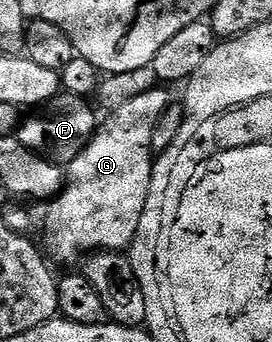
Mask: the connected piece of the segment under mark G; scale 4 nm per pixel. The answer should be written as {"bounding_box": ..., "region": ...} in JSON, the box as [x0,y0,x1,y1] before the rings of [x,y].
{"bounding_box":[43,86,171,265],"region":[[[158,86],[147,94],[139,94],[139,98],[131,98],[131,102],[112,109],[108,113],[109,121],[100,125],[89,145],[67,166],[65,188],[48,205],[49,213],[45,216],[43,252],[54,265],[73,264],[77,259],[78,263],[86,254],[99,251],[124,253],[132,245],[151,190],[155,163],[152,132],[171,104],[171,98],[164,90],[166,91],[164,87]]]}

